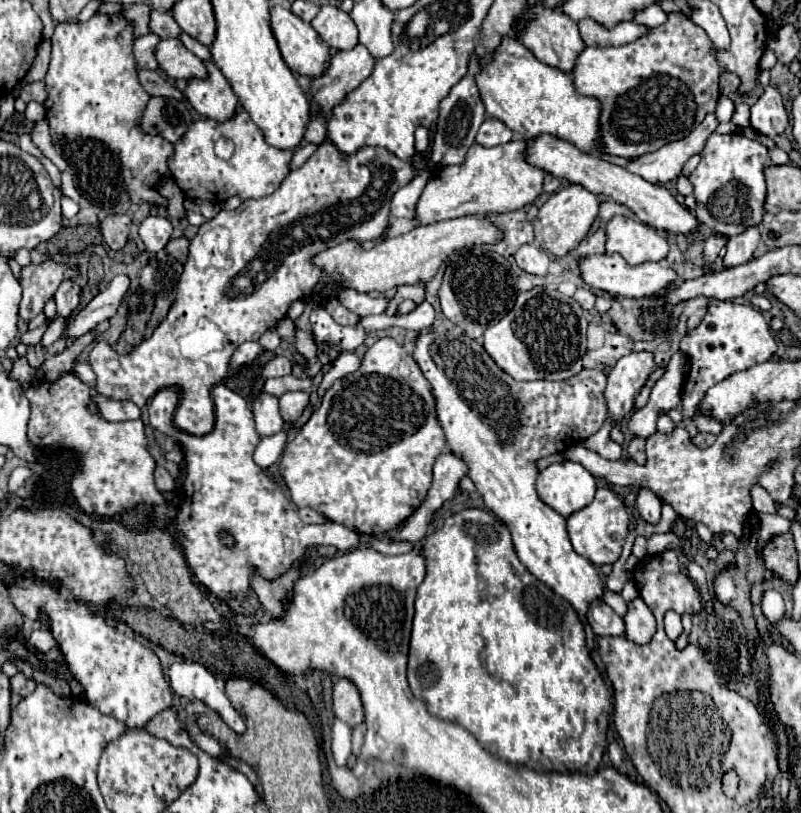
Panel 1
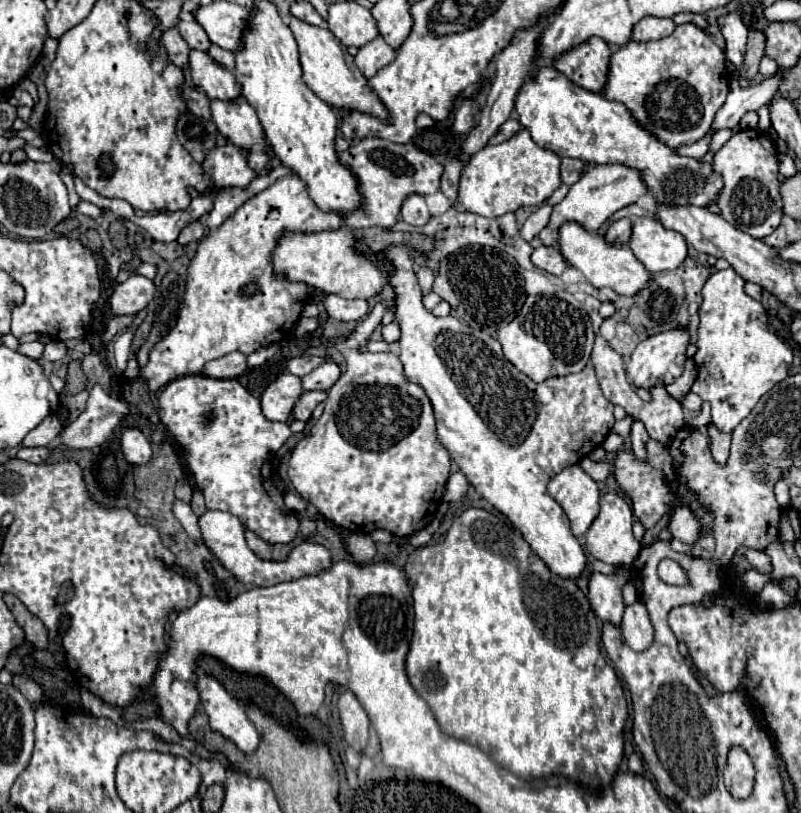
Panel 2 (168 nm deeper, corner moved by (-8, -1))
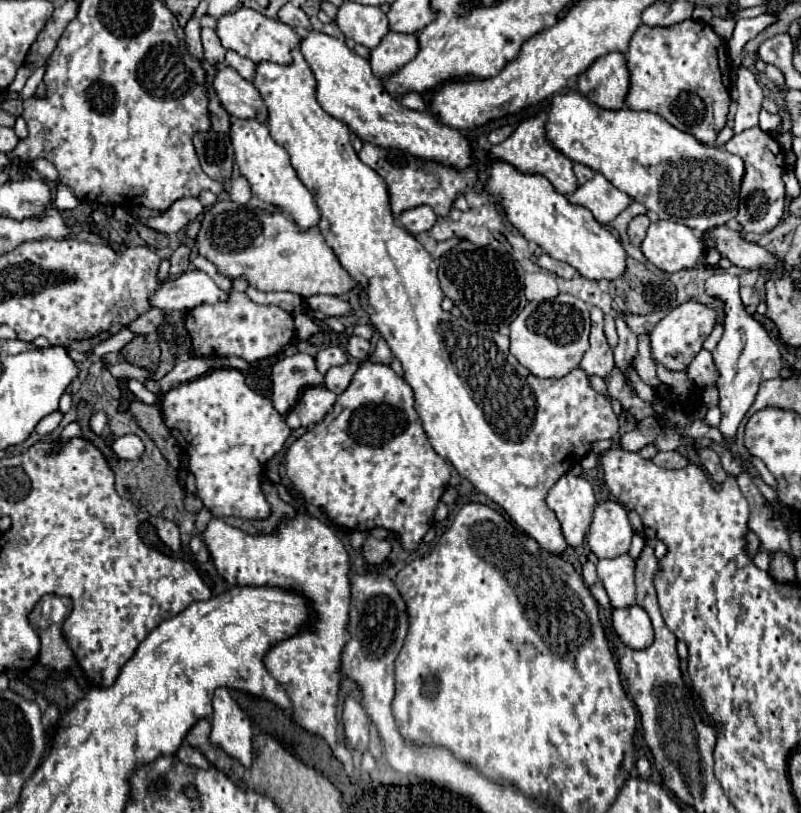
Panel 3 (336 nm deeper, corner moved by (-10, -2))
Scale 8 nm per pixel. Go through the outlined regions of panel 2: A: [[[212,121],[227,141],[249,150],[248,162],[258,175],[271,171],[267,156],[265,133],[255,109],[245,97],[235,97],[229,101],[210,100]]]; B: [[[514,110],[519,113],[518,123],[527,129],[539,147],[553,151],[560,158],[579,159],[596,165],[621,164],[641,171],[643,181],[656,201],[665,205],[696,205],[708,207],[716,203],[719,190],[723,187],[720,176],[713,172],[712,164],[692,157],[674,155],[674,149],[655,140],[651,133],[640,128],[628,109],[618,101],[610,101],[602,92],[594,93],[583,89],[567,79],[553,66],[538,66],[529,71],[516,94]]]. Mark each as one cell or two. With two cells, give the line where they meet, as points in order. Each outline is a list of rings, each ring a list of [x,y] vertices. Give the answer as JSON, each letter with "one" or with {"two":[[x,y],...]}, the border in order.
{"A":"one","B":"one"}

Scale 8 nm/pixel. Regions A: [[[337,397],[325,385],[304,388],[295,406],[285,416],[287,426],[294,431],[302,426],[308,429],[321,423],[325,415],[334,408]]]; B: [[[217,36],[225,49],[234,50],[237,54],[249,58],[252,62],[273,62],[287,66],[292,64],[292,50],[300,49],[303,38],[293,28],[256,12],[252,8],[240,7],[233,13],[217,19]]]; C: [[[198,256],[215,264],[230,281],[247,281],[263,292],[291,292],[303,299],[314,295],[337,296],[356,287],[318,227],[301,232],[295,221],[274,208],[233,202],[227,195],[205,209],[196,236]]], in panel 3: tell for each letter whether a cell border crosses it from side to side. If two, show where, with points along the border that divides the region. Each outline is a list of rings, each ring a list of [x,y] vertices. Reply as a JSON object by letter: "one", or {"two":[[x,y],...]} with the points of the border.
{"A":"one","B":"one","C":"one"}

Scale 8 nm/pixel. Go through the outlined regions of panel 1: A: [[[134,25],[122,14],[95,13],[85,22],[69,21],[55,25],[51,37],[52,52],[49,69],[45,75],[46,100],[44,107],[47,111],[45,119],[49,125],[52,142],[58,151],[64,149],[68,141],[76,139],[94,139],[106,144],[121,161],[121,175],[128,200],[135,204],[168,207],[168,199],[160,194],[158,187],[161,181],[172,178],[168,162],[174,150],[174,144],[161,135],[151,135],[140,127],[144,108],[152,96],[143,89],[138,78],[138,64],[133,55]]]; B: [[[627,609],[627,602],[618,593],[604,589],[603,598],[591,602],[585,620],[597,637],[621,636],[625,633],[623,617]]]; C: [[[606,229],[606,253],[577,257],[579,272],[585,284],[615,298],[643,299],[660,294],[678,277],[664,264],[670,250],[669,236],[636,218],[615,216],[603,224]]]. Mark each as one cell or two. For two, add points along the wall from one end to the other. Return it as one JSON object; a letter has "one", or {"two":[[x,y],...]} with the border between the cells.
{"A":"one","B":{"two":[[601,599],[612,608],[622,617]]},"C":{"two":[[605,253],[616,251],[631,264],[640,264],[647,261],[663,263]]}}

